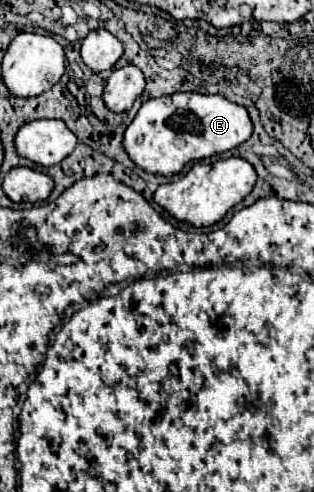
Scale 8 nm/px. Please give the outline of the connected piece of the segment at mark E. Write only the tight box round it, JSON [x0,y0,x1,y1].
[123,92,253,176]

